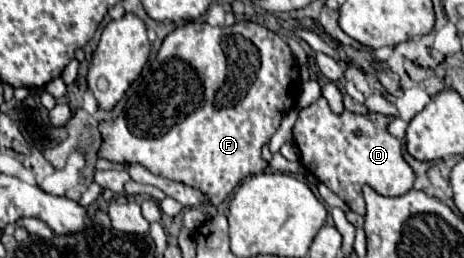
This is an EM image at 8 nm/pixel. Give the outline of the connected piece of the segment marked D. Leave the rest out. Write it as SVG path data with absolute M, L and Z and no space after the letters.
M321 96L311 106L299 110L293 126L293 140L299 146L301 164L307 172L319 178L331 192L343 198L353 212L366 214L362 195L363 184L369 184L381 196L401 196L413 188L415 172L403 158L401 142L387 132L387 124L395 116L385 114L355 114L343 110L335 114Z

